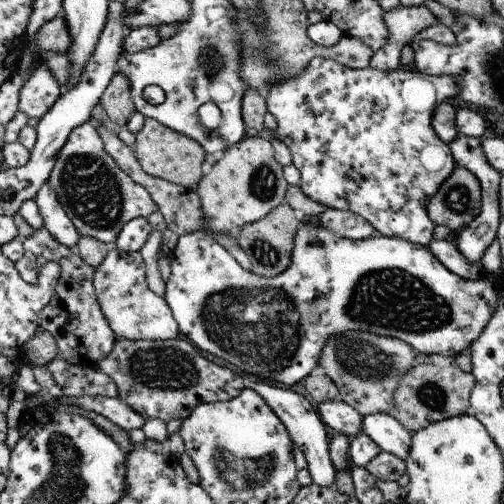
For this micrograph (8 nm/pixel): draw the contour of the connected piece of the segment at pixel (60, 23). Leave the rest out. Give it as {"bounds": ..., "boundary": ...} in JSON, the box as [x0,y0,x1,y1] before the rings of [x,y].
{"bounds":[34,16,70,54],"boundary":[[[63,16],[47,22],[34,37],[37,47],[49,54],[64,54],[70,48],[70,32]]]}

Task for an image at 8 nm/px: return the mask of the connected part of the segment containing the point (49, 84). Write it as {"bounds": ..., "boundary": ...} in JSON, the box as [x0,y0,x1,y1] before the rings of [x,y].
{"bounds":[19,61,60,123],"boundary":[[[44,61],[34,69],[20,89],[19,111],[29,116],[31,123],[35,123],[54,106],[60,95],[59,84]]]}

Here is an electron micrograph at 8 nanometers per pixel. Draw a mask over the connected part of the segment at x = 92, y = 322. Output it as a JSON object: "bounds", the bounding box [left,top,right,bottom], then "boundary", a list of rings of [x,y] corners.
{"bounds":[15,227,117,366],"boundary":[[[44,227],[35,230],[34,234],[30,234],[30,238],[22,241],[23,258],[15,262],[15,268],[19,272],[20,278],[23,278],[28,284],[38,284],[39,271],[47,261],[56,262],[62,270],[55,299],[50,300],[40,311],[40,328],[50,332],[55,338],[60,358],[74,366],[96,366],[100,360],[104,360],[112,352],[117,340],[98,304],[98,298],[96,298],[96,291],[92,284],[95,268],[88,266],[86,261],[78,256],[75,249],[66,248],[60,242],[56,242]]]}

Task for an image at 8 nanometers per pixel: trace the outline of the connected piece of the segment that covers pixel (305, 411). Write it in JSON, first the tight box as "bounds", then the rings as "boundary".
{"bounds":[247,379,337,488],"boundary":[[[254,379],[251,383],[247,383],[247,385],[266,401],[266,404],[268,404],[286,427],[294,445],[304,453],[312,483],[318,484],[320,488],[332,487],[337,470],[334,468],[334,464],[332,464],[332,459],[330,458],[328,432],[326,432],[326,426],[317,411],[316,405],[307,396],[296,393],[286,386],[278,388],[273,383],[268,384],[266,381],[259,382],[257,379]]]}

